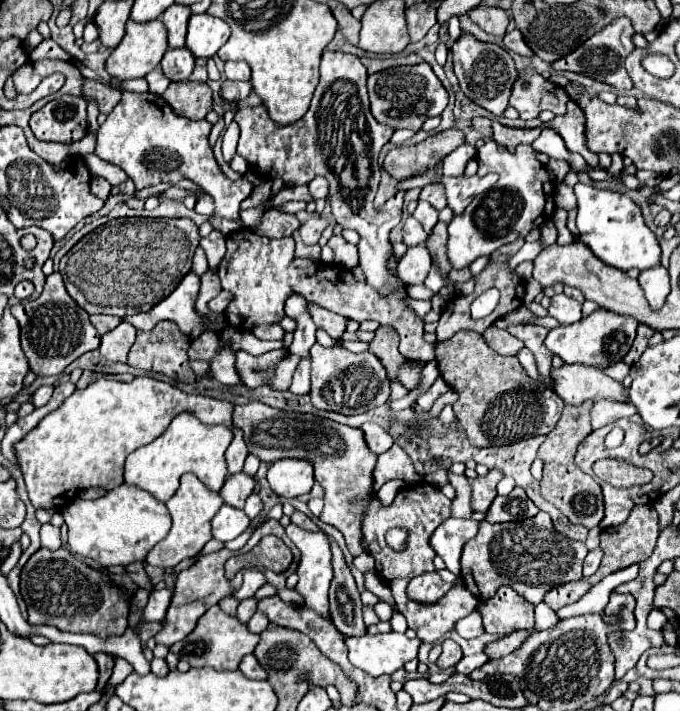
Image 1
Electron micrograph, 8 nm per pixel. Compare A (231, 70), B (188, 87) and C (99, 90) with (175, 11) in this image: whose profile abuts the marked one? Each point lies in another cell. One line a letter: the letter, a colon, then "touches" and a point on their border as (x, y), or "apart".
A: apart
B: apart
C: apart

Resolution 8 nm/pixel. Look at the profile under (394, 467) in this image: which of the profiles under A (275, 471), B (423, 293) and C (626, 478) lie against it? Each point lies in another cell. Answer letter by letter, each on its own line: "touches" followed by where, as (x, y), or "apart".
A: apart
B: apart
C: apart

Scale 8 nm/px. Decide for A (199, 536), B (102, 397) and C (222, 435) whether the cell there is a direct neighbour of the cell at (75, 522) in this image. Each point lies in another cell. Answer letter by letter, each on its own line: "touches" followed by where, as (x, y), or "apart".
A: touches (167, 532)
B: touches (70, 503)
C: touches (146, 491)

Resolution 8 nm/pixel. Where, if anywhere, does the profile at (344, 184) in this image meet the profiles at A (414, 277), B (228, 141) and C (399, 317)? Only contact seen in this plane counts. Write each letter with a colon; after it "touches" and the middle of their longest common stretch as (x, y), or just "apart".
A: touches (401, 281)
B: touches (239, 134)
C: touches (369, 284)

